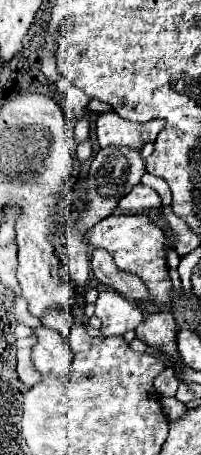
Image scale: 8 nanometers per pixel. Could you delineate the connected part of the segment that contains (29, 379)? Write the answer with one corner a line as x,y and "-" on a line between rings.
18,350
18,366
16,366
16,370
18,370
18,378
28,388
34,386
34,384
38,384
40,374
38,374
38,370
34,368
34,364
30,360
30,350

